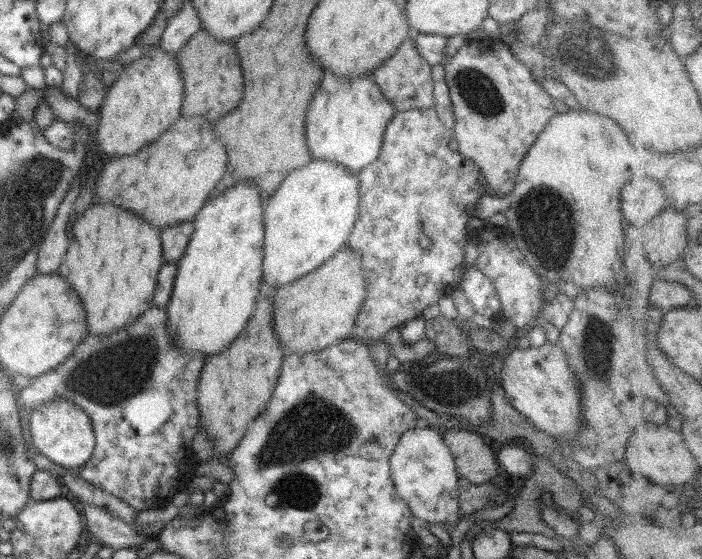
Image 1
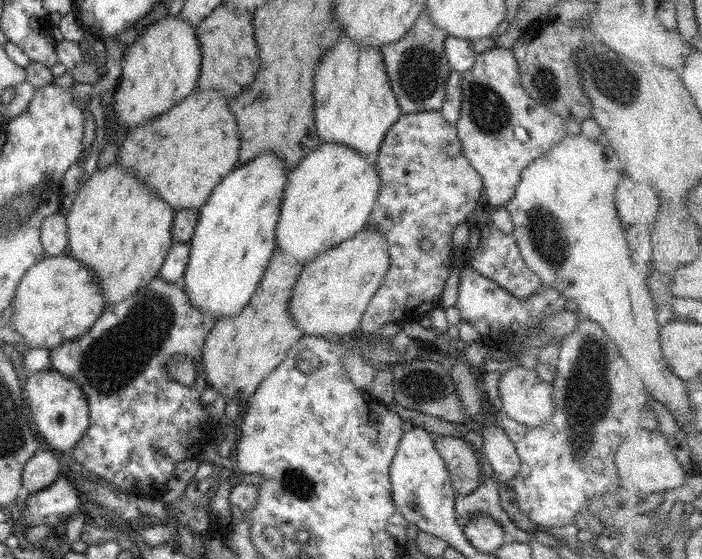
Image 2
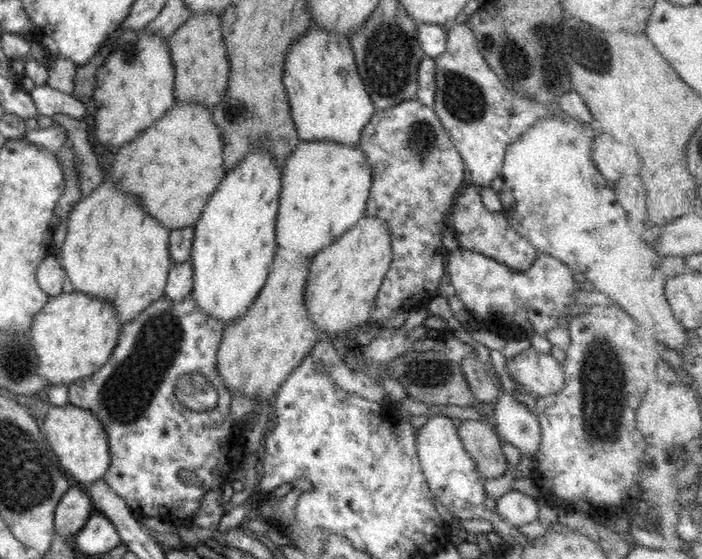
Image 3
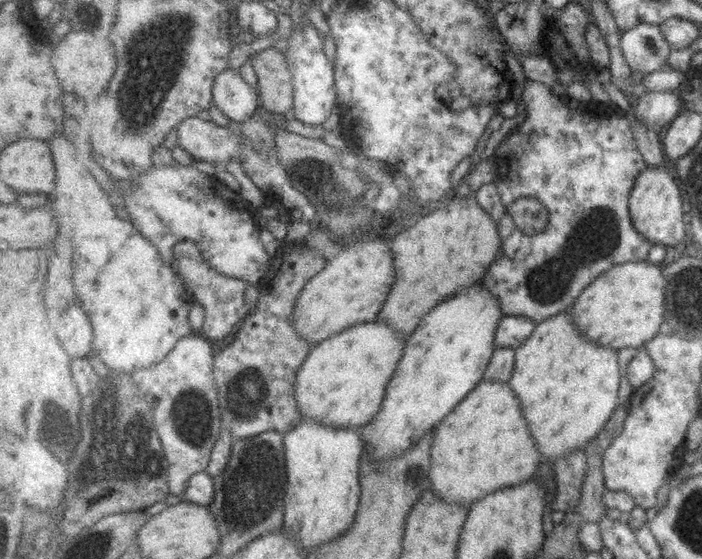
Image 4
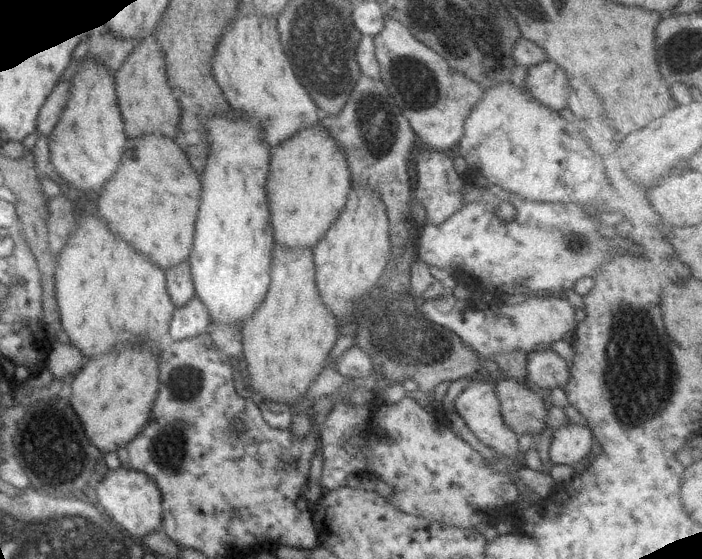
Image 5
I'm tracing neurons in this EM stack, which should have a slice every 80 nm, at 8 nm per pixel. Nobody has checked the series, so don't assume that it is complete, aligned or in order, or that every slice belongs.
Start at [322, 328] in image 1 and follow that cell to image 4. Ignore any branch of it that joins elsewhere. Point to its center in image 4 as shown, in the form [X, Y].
[352, 288]

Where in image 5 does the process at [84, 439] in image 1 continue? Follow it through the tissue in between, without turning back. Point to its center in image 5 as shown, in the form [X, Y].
[131, 499]

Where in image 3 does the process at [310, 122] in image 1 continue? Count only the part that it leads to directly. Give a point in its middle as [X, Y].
[327, 101]

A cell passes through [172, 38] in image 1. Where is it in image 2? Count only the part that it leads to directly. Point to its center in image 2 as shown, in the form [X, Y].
[198, 5]

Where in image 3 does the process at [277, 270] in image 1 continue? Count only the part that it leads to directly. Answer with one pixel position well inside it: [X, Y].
[325, 187]

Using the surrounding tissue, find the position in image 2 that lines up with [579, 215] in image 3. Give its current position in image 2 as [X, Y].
[586, 248]

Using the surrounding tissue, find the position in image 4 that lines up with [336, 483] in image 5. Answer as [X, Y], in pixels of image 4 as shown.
[475, 117]

